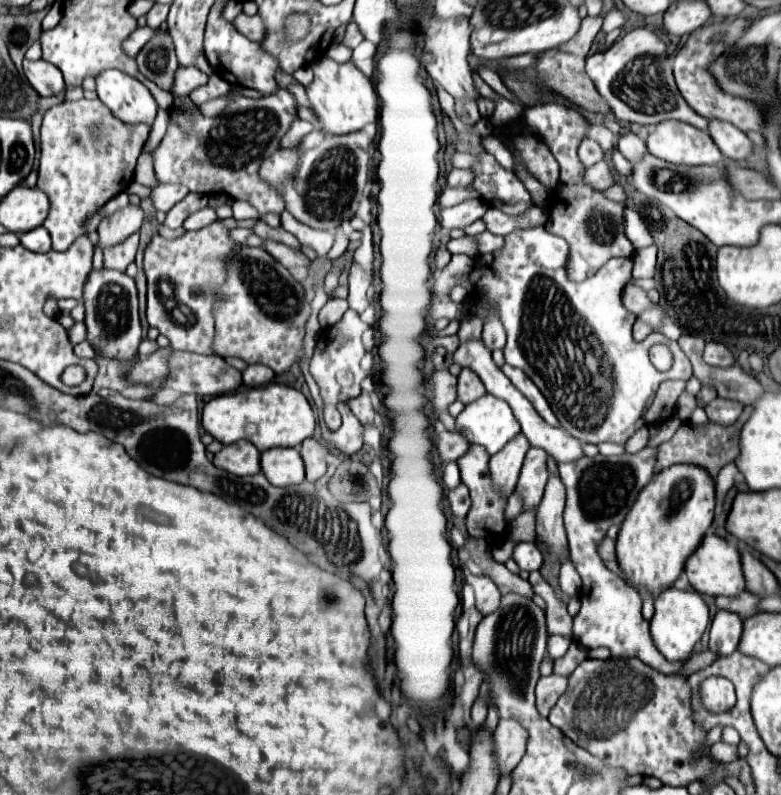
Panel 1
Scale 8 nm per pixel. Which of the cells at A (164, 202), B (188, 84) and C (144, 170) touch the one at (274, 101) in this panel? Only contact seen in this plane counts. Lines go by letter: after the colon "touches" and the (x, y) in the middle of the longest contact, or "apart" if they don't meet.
A: touches (175, 183)
B: touches (180, 95)
C: touches (154, 168)

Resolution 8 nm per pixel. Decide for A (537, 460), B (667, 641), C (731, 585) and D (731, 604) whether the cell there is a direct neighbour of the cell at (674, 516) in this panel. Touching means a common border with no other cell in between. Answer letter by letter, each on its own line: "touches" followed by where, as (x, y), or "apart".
A: apart
B: touches (665, 589)
C: touches (695, 550)
D: apart

